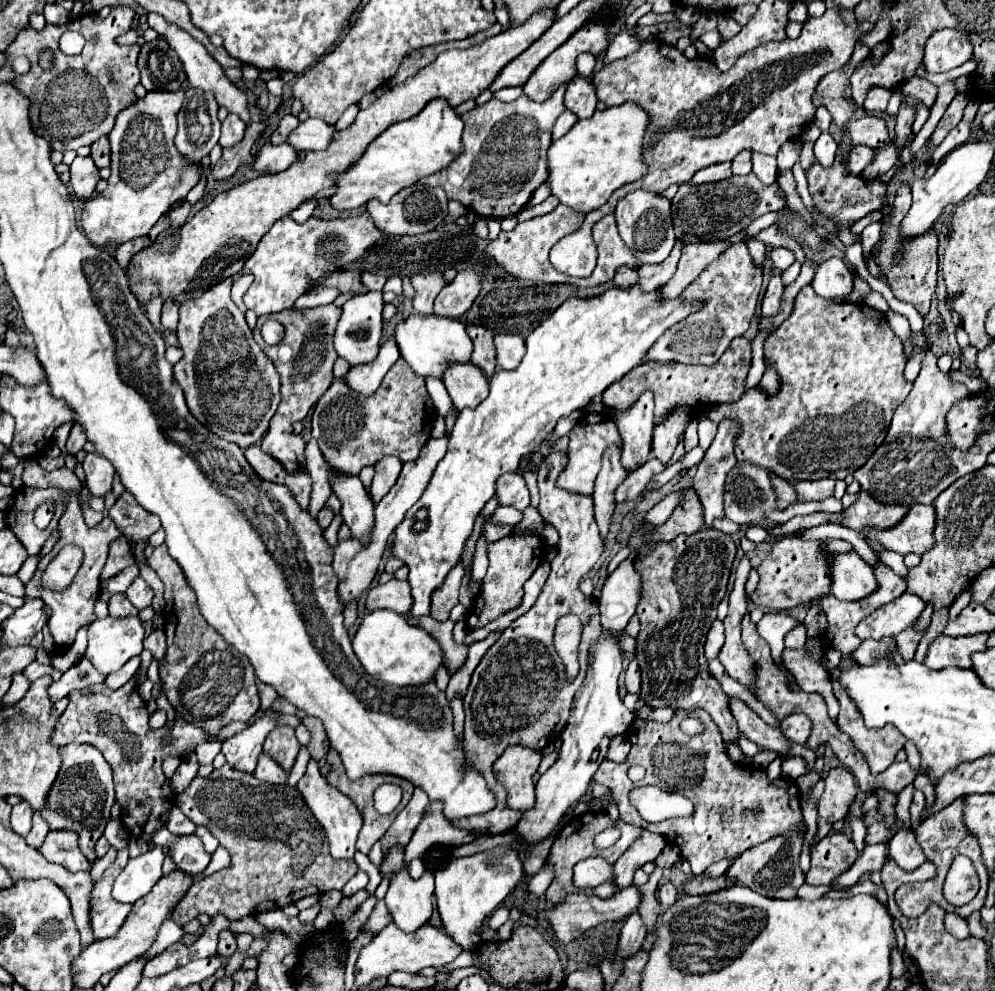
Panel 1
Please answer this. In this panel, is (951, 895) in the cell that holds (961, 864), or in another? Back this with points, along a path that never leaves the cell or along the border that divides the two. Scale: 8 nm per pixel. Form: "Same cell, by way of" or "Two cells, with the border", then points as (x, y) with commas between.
Same cell, by way of (956, 880)

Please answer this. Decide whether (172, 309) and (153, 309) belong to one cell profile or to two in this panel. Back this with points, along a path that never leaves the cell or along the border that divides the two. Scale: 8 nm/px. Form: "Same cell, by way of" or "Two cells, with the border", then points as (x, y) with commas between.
Two cells, with the border (163, 301), (161, 311), (161, 323), (165, 331)

